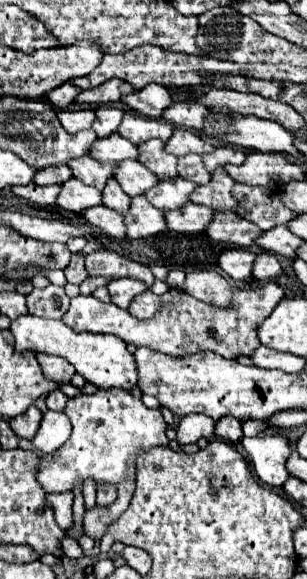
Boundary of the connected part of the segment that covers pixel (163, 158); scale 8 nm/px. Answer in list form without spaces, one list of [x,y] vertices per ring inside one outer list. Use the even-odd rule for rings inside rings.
[[[145,141],[139,147],[139,161],[147,165],[159,179],[175,179],[177,177],[177,157],[165,151],[163,141]]]

